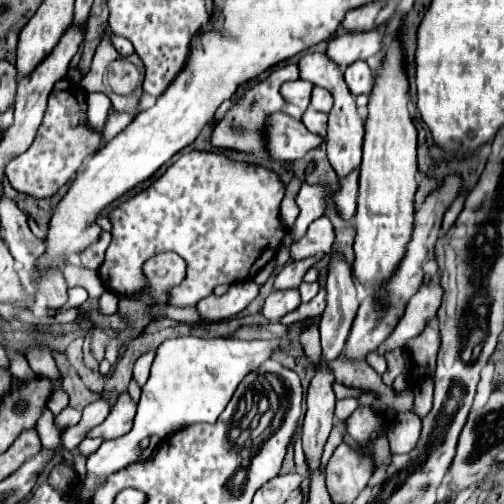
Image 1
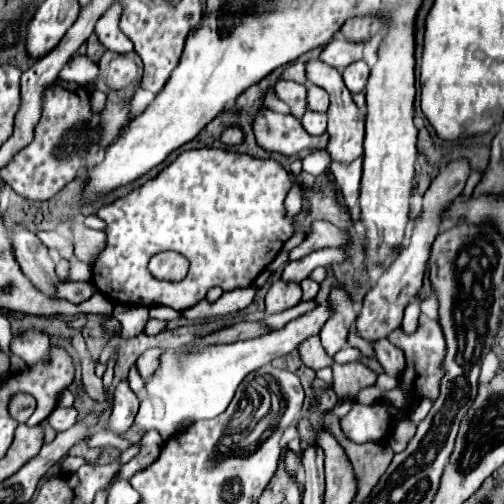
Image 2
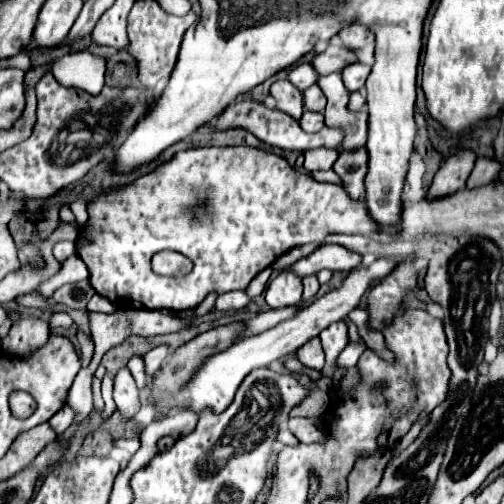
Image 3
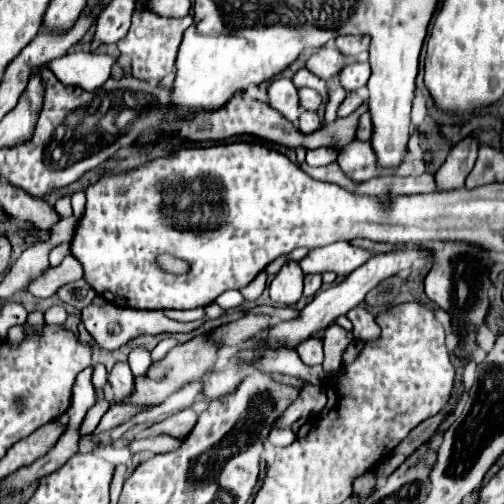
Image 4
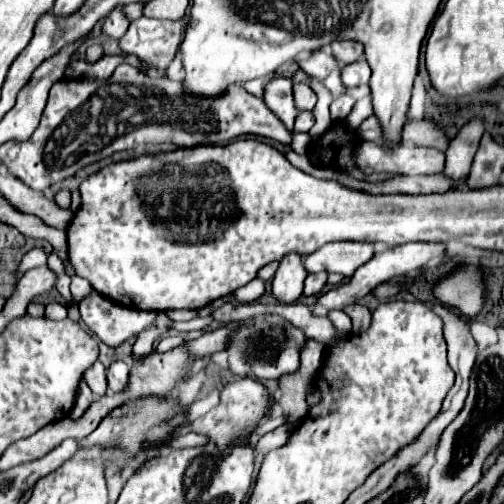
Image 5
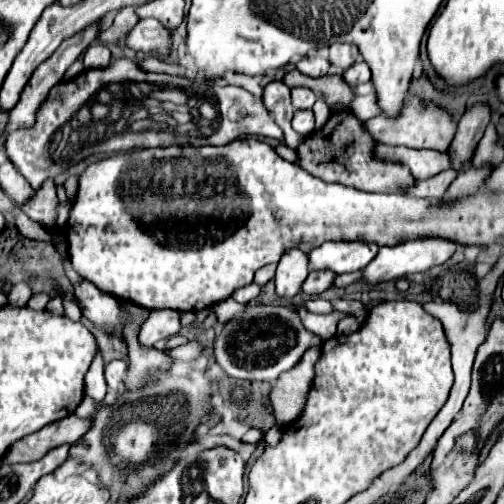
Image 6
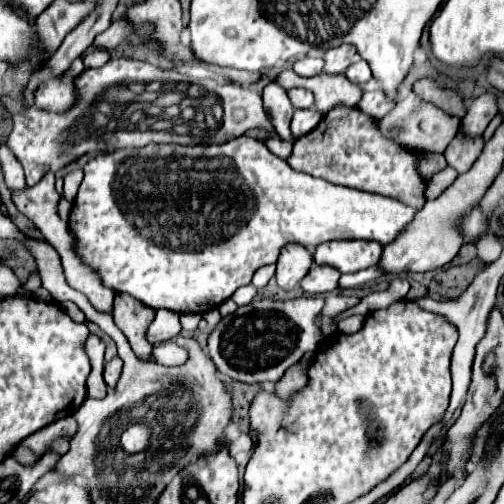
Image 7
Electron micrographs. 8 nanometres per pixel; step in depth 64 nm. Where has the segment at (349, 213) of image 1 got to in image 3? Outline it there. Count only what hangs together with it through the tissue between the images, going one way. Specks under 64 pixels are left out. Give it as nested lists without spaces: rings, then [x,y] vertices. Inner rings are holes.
[[[366,146],[354,148],[354,150],[342,150],[334,170],[344,180],[344,188],[354,198],[360,198],[364,194],[364,178],[368,172],[368,150]]]

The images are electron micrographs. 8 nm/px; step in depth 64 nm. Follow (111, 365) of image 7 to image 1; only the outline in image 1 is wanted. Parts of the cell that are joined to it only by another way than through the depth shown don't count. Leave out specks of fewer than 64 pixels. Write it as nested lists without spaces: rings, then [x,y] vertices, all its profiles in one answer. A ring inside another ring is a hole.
[[[122,392],[108,418],[104,420],[104,424],[96,426],[88,436],[90,438],[96,438],[96,436],[102,436],[102,438],[120,438],[124,434],[128,434],[132,430],[132,420],[134,420],[134,414],[136,414],[136,402],[130,398],[128,392]]]

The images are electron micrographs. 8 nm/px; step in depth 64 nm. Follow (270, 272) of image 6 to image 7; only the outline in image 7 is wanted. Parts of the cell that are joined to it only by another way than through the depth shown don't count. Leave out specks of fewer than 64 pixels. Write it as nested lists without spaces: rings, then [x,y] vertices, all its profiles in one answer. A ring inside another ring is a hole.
[[[272,264],[272,266],[266,266],[264,270],[258,270],[258,272],[254,274],[254,278],[252,278],[252,286],[264,288],[264,286],[268,284],[268,280],[274,276],[274,270],[276,270],[274,264]]]

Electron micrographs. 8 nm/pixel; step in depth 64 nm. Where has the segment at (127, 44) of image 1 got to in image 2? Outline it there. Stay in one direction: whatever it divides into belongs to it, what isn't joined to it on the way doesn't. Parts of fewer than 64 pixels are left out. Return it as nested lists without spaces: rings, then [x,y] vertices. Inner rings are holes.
[[[114,2],[112,8],[108,8],[108,12],[96,23],[94,33],[108,50],[114,50],[118,54],[126,54],[126,52],[132,52],[132,42],[120,30],[120,16],[122,16],[120,8],[122,6],[118,2]]]

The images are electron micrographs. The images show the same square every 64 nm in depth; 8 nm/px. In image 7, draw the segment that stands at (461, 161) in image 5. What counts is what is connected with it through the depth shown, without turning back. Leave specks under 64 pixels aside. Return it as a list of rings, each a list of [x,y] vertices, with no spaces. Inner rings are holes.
[[[484,92],[482,96],[478,96],[470,108],[466,118],[462,120],[462,126],[468,134],[482,134],[488,126],[488,122],[498,114],[498,104],[496,104],[496,94],[492,92]]]

